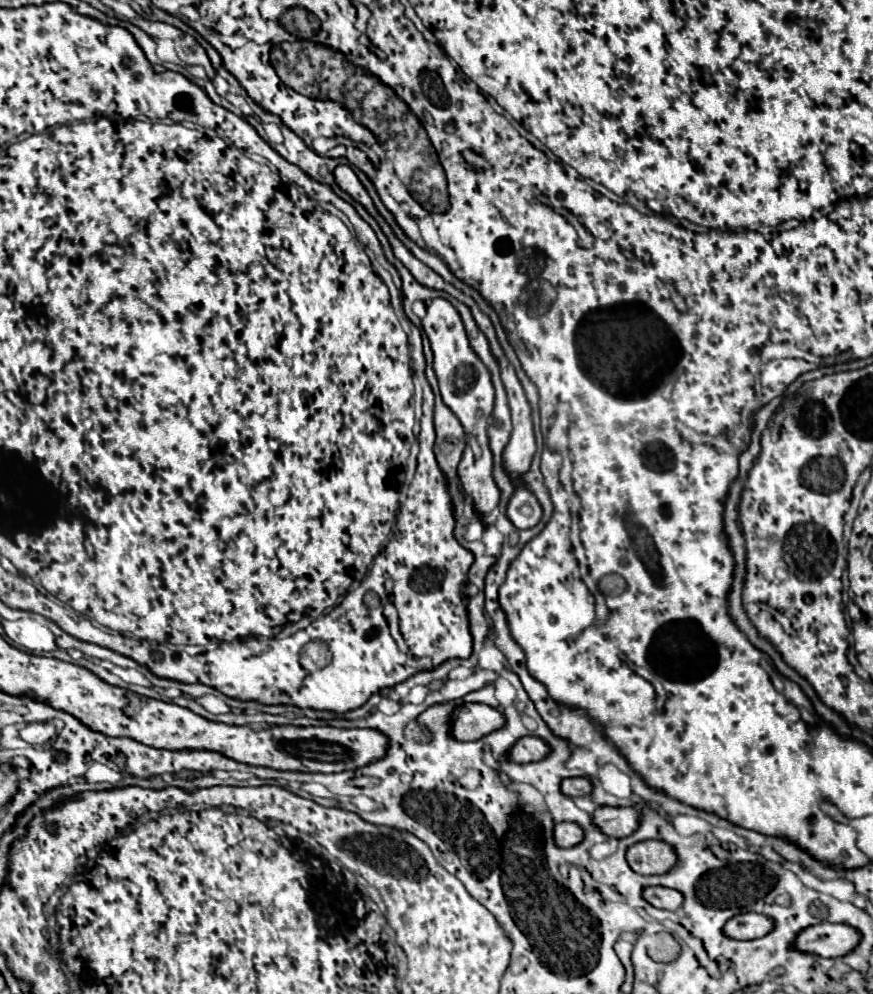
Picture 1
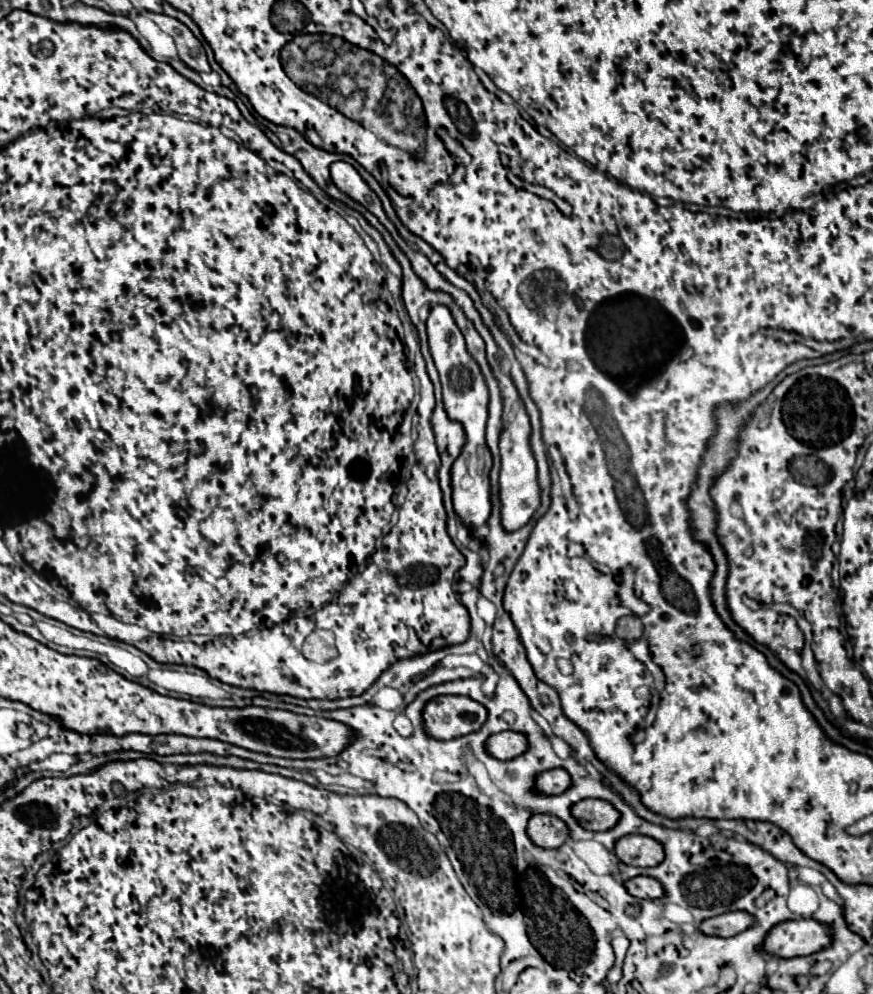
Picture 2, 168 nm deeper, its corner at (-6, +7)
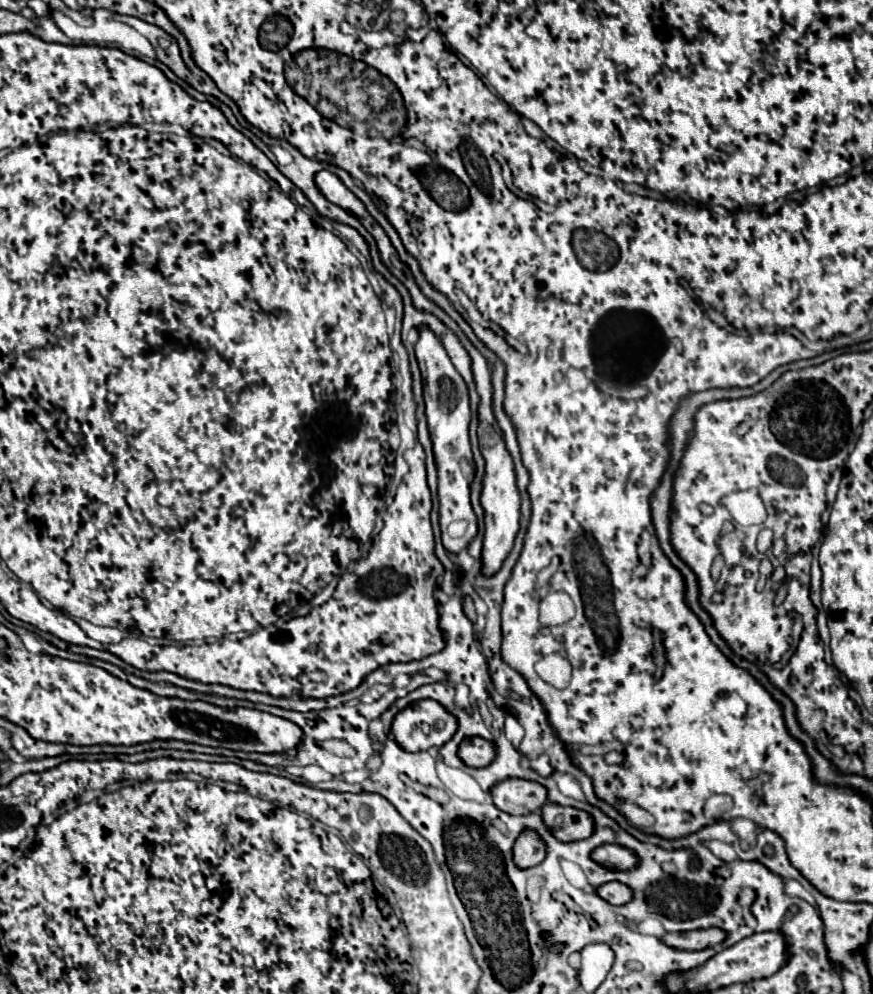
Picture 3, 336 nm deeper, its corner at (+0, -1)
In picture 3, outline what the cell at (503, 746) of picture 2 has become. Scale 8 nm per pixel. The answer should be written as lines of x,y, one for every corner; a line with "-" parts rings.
481,737
465,739
459,745
459,757
469,767
487,767
489,763
493,763
495,755
497,755
497,747
493,747
493,743
489,743
487,739
481,739

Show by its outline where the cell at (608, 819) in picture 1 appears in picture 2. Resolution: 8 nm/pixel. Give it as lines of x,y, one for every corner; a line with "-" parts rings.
581,799
571,807
571,815
587,831
607,831
619,821
619,811
601,799

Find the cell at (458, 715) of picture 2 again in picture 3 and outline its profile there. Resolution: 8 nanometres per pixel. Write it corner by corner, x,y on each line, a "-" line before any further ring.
421,699
397,713
391,731
405,751
439,749
455,735
457,719
441,703

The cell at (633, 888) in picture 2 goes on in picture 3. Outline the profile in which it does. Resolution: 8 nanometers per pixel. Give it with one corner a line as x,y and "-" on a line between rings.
617,881
601,885
597,889
597,895
613,905
625,905
625,903
629,903
629,899
633,899
633,891
629,891
629,887
625,887
625,883
617,883

